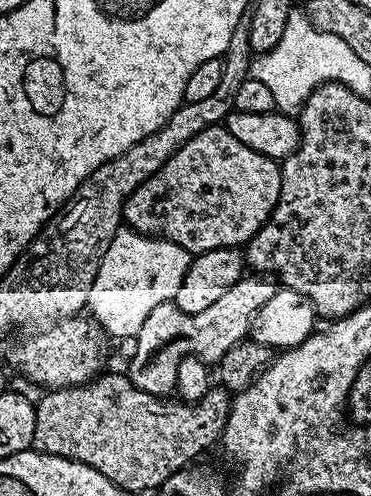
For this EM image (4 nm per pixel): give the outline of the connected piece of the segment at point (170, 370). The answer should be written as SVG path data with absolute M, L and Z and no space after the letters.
M243 277L236 281L217 301L208 305L201 313L184 313L174 302L161 303L144 317L144 325L140 325L140 333L133 340L134 356L130 359L128 374L130 380L144 393L152 393L166 397L177 388L176 373L180 369L180 361L189 355L203 359L207 365L217 364L219 359L232 349L232 345L242 342L250 334L252 317L269 301L276 287L266 277Z

